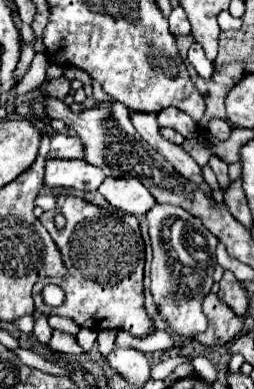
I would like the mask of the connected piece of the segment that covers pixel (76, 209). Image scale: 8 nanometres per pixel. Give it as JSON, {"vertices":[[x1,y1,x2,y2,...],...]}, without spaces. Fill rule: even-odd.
{"vertices":[[60,195,56,199,56,209,44,211,38,219,58,245,64,265,70,271,68,277,46,277,34,285,38,313,46,317,64,315,74,319,80,327,96,331,126,329,132,335,146,335,154,329,154,323,144,309,144,241,134,215,124,215,118,209,102,209,72,195],[58,213,66,217,64,231,54,227,54,215],[50,283,66,293,62,307,48,307,42,301,42,289]]}

